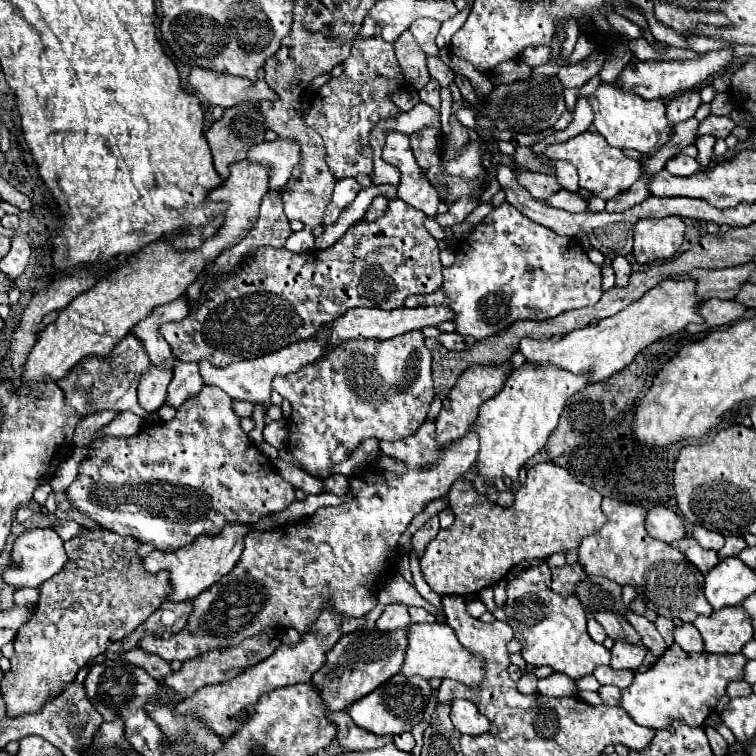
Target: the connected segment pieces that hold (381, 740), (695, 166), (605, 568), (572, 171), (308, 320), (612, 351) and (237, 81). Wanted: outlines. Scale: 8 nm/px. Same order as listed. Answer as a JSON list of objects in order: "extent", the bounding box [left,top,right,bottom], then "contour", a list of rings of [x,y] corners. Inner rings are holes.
[{"extent":[329,711,393,751],"contour":[[[337,711],[337,715],[329,715],[329,717],[337,723],[337,741],[343,749],[363,751],[363,749],[377,749],[381,745],[393,743],[393,737],[385,737],[385,735],[379,737],[357,727],[347,711]]]},{"extent":[665,155,699,177],"contour":[[[675,155],[673,159],[669,159],[669,163],[665,165],[665,169],[671,175],[687,177],[687,175],[693,175],[695,171],[699,171],[699,163],[693,157],[687,157],[687,155]]]},{"extent":[579,497,713,621],"contour":[[[611,497],[603,499],[603,513],[609,517],[605,527],[585,537],[579,547],[579,563],[587,575],[613,579],[619,585],[633,585],[641,601],[661,617],[693,621],[697,615],[711,615],[713,607],[703,595],[703,573],[693,567],[671,545],[653,539],[645,531],[647,509]]]},{"extent":[555,161,580,192],"contour":[[[558,161],[555,164],[555,174],[563,189],[571,192],[577,192],[580,189],[578,173],[572,164]]]},{"extent":[161,199,441,367],"contour":[[[393,199],[385,215],[373,223],[359,221],[347,229],[347,233],[329,249],[313,251],[305,255],[291,253],[287,249],[261,247],[257,255],[249,257],[241,271],[235,271],[227,279],[219,281],[213,291],[207,293],[203,303],[193,305],[193,313],[179,323],[165,323],[161,335],[169,343],[173,357],[179,361],[209,361],[215,367],[225,367],[233,361],[245,361],[259,355],[267,355],[287,347],[289,343],[303,341],[317,333],[317,329],[353,307],[379,307],[397,309],[403,307],[405,297],[433,293],[441,287],[441,263],[437,241],[423,225],[425,213],[407,205],[401,199]]]},{"extent":[519,279,701,383],"contour":[[[667,279],[617,315],[601,319],[597,327],[583,327],[571,331],[559,341],[523,339],[519,351],[527,357],[529,363],[555,363],[557,367],[567,369],[571,373],[589,373],[591,383],[605,381],[613,373],[627,367],[635,359],[635,355],[653,341],[683,331],[689,323],[699,323],[699,305],[701,299],[697,299],[695,293],[695,279]]]},{"extent":[189,69,277,109],"contour":[[[193,69],[189,75],[189,85],[193,93],[223,109],[235,107],[241,101],[263,101],[277,97],[263,81],[263,71],[259,71],[257,81],[249,81],[225,73]]]}]

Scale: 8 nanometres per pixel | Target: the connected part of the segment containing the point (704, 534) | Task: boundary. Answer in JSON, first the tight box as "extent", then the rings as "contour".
{"extent":[693,527,725,551],"contour":[[[695,527],[693,529],[693,537],[699,541],[699,545],[703,549],[713,549],[713,551],[719,551],[723,545],[725,545],[725,537],[715,533],[715,531],[709,531],[709,529],[703,529],[703,527]]]}

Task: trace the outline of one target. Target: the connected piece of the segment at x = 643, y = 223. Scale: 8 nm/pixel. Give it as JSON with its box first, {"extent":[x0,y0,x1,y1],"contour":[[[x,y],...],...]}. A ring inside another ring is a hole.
{"extent":[633,217,685,263],"contour":[[[681,217],[641,219],[635,225],[633,255],[637,263],[653,263],[657,259],[671,259],[677,255],[683,243],[685,223]]]}

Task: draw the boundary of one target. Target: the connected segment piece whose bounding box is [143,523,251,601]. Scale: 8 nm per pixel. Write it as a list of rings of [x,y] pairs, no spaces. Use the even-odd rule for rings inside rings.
[[[235,523],[235,525],[225,527],[225,531],[221,531],[221,535],[201,535],[201,539],[197,539],[197,543],[189,543],[189,547],[183,547],[181,551],[171,551],[171,553],[153,551],[143,561],[145,569],[149,573],[157,573],[161,569],[167,569],[171,573],[173,593],[167,597],[169,601],[195,599],[201,591],[209,589],[213,583],[217,583],[223,575],[227,575],[235,567],[235,563],[239,561],[239,557],[243,553],[243,539],[249,533],[249,529],[251,529],[251,525]]]

